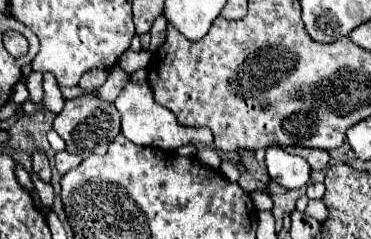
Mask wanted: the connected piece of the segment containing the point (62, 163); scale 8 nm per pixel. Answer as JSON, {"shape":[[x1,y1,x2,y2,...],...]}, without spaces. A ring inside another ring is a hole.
{"shape":[[68,151,56,153,56,169,58,169,60,175,66,175,70,169,78,167,80,161,82,161,80,155,72,155,72,153,68,153]]}

